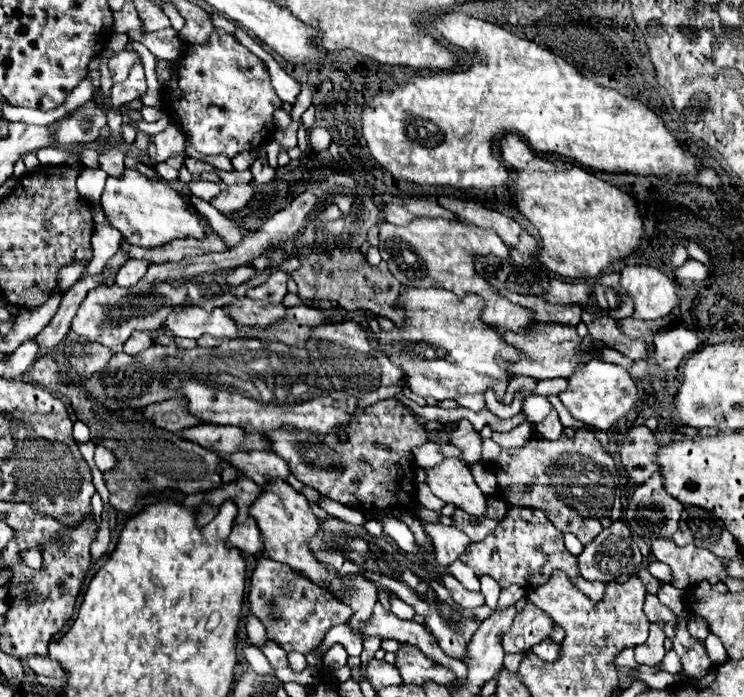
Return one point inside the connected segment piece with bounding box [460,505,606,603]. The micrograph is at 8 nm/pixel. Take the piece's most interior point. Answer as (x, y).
(523, 550)

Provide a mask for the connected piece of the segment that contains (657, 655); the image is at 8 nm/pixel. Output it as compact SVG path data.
M650 623L650 637L644 645L638 645L634 649L636 655L636 663L638 665L658 665L664 659L664 639L666 635L660 631L660 627L656 623Z

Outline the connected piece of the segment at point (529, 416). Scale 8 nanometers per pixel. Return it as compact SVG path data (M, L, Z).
M532 395L532 397L526 397L524 403L522 403L522 415L526 417L526 421L530 425L536 425L540 423L548 413L550 413L552 405L548 403L546 397L542 395Z

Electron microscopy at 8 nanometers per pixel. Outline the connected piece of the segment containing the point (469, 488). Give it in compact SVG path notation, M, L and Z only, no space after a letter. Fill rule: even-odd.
M456 457L444 459L436 467L426 467L426 485L448 505L476 517L486 513L486 495L476 485L468 465Z

